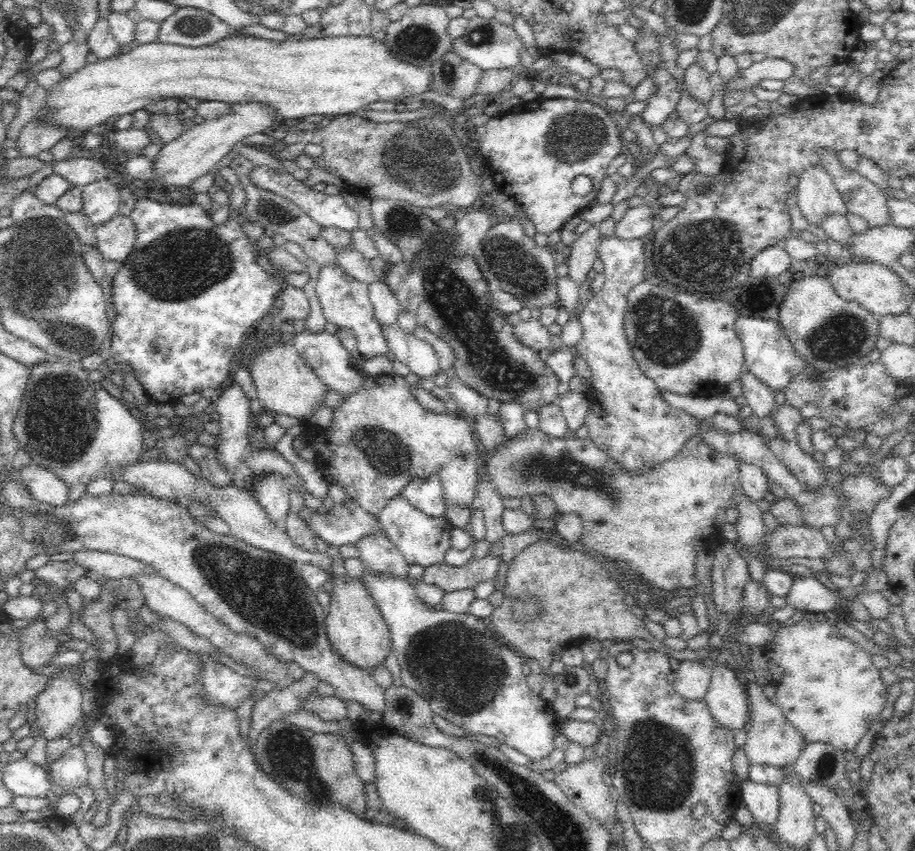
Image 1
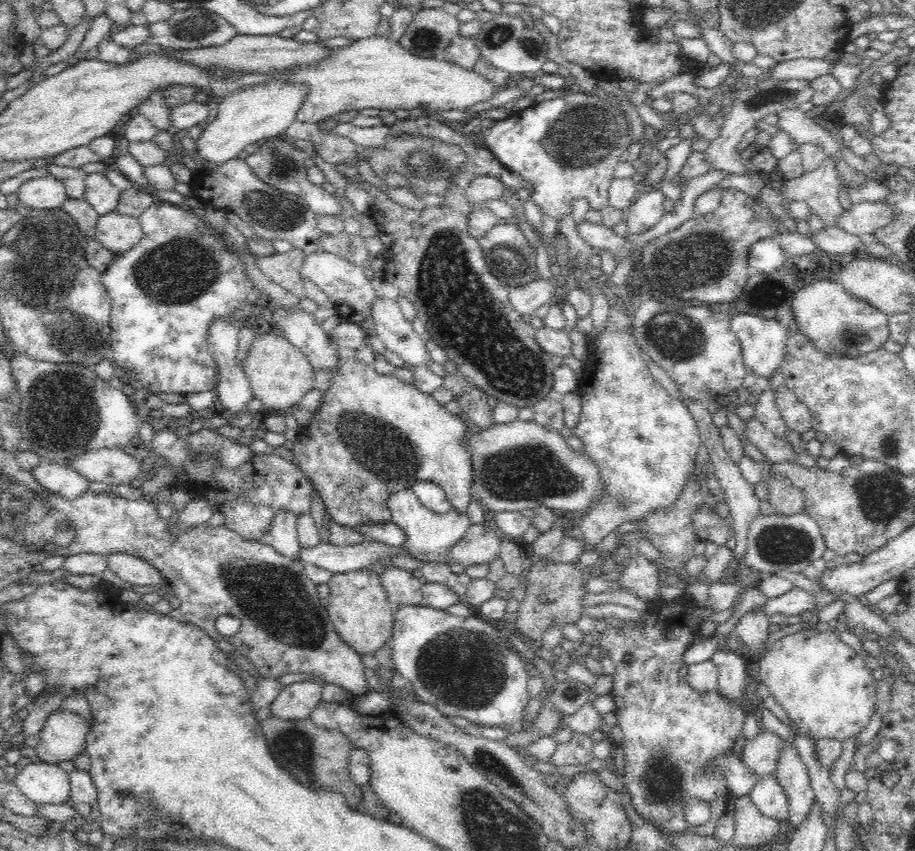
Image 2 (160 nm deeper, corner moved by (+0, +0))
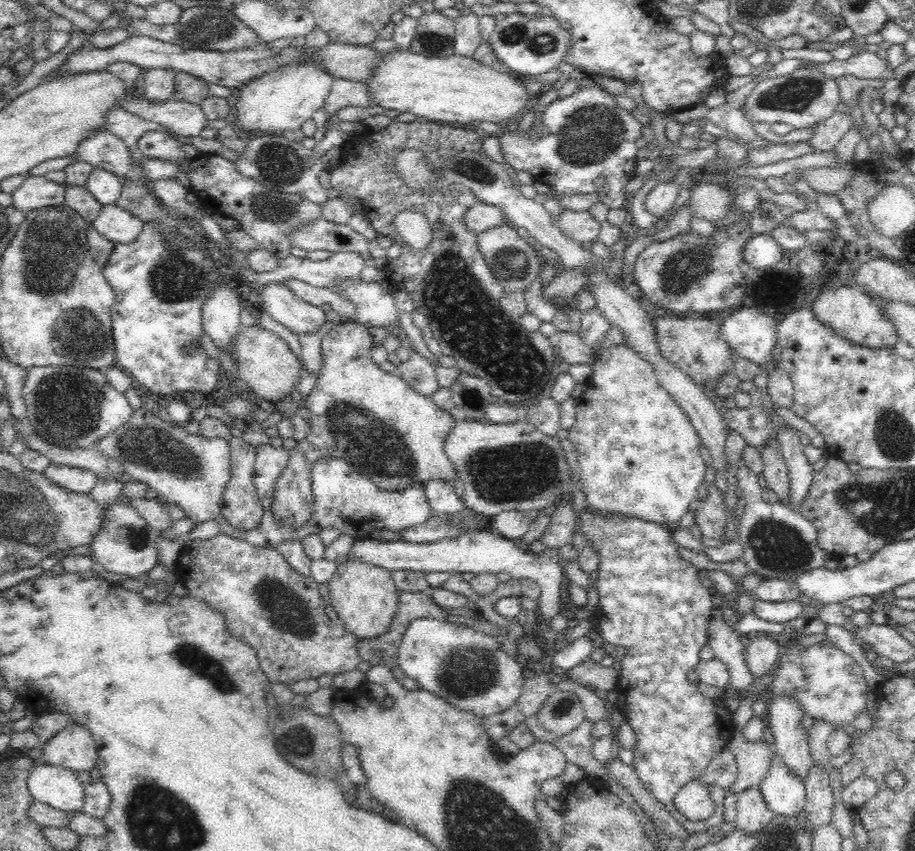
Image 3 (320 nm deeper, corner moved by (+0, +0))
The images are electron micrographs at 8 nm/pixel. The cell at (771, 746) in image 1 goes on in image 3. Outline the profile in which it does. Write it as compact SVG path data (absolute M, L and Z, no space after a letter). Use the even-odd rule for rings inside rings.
M740 731L733 734L727 748L734 755L738 774L734 783L725 790L736 796L762 782L770 766L770 744L765 738L764 741L748 740Z

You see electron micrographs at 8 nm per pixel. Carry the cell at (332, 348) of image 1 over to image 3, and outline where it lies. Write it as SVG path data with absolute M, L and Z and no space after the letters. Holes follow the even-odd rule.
M272 282L259 288L262 310L296 333L314 332L324 326L326 314L298 298L283 282Z

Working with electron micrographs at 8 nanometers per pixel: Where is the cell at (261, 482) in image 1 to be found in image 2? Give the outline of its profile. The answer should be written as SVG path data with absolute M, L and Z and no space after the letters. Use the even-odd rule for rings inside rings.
M282 511L275 516L269 532L269 543L280 553L281 556L289 560L300 560L302 550L297 533L296 516Z

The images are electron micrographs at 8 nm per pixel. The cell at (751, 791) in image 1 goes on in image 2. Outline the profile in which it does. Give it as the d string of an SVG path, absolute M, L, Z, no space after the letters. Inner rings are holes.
M774 773L759 779L749 795L764 816L785 824L790 812L788 795Z

